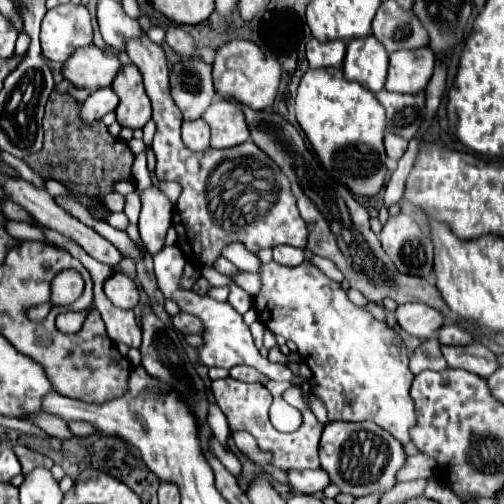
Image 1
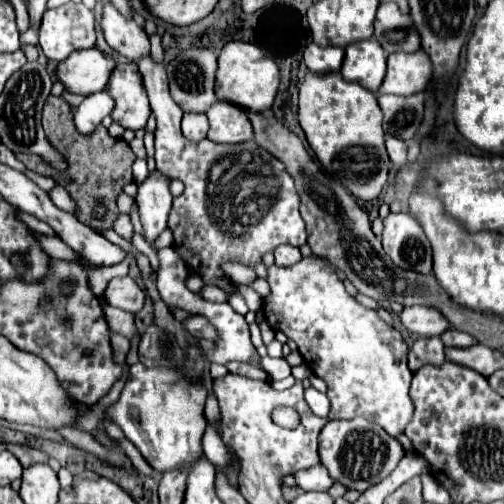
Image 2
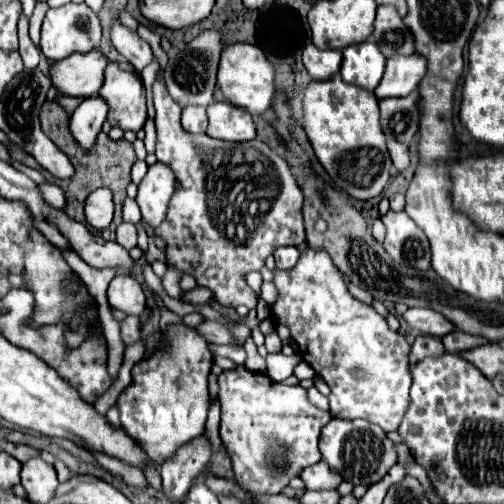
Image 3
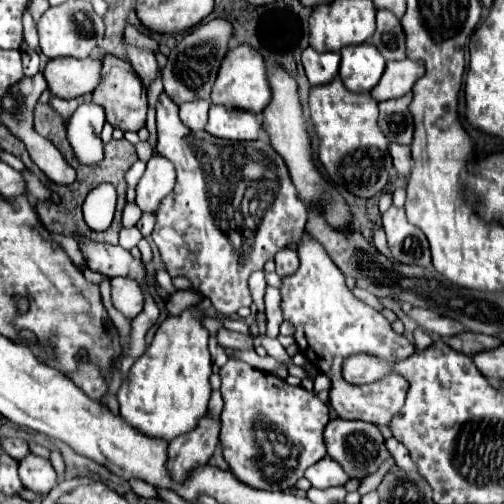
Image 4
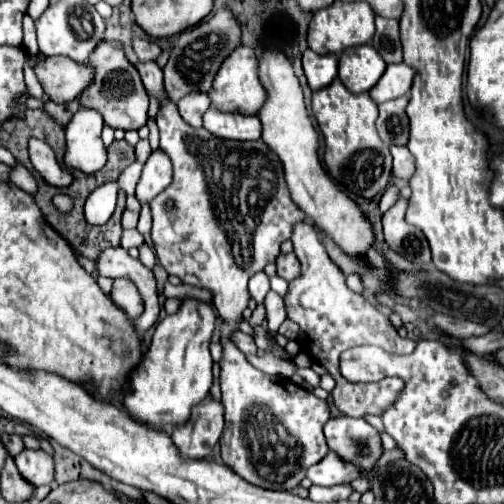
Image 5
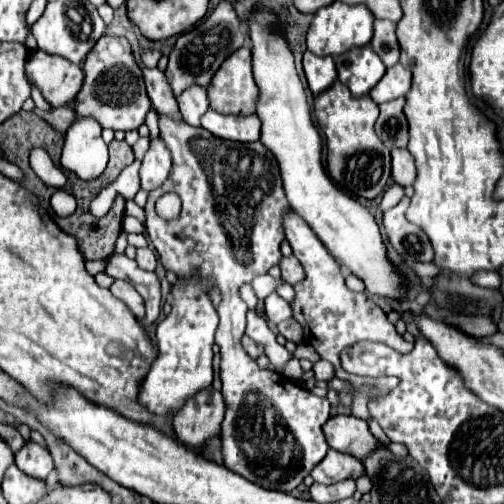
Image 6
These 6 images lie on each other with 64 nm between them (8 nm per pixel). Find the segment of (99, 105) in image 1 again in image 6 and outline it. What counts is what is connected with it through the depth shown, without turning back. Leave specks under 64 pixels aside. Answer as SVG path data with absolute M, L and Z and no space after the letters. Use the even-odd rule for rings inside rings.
M78 118L66 132L60 164L80 180L96 180L108 164L108 146L94 118Z

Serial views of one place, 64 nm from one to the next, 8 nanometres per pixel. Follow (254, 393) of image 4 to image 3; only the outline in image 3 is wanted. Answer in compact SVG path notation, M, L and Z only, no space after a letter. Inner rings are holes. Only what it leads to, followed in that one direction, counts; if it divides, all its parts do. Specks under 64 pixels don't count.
M236 366L232 370L224 370L218 376L220 384L220 402L222 402L222 424L220 424L220 440L232 460L232 470L236 482L252 492L252 494L280 494L292 478L300 476L306 466L320 462L320 430L330 422L330 412L316 408L302 386L286 386L274 382L268 374L252 372L246 366Z

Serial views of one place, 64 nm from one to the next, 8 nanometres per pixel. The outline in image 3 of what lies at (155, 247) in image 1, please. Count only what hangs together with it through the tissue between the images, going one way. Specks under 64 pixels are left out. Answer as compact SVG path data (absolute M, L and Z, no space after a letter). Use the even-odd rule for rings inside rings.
M152 164L148 166L146 176L142 178L142 182L138 184L138 196L136 202L142 210L142 218L156 228L166 214L168 208L168 200L174 192L174 172L170 168L166 168L166 164Z

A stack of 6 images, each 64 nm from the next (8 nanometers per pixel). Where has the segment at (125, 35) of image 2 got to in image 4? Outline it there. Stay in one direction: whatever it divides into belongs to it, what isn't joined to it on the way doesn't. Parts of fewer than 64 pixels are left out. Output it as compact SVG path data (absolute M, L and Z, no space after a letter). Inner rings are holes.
M126 44L126 50L128 50L128 56L130 56L130 64L138 72L142 82L152 84L158 78L158 62L156 62L154 54L148 52L148 50L134 48L130 44Z

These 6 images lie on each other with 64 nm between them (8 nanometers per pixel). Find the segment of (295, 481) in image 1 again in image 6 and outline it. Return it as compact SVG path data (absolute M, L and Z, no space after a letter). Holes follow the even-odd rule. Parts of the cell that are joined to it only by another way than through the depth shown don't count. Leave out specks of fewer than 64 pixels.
M330 450L310 474L320 484L334 484L344 478L360 478L364 474L364 466L354 456L344 456L336 450Z

